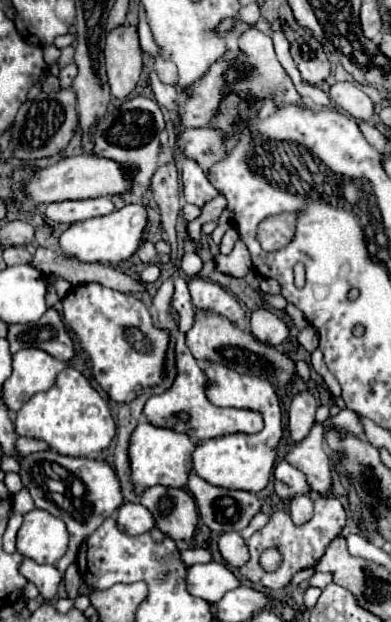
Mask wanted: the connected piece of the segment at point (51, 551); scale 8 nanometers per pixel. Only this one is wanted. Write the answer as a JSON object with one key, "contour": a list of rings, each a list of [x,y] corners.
{"contour":[[[34,508],[24,516],[16,548],[24,558],[32,558],[38,564],[56,564],[68,548],[66,524],[50,512]]]}

